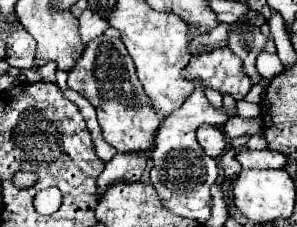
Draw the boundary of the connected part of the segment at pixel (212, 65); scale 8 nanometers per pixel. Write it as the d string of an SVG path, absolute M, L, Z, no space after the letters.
M229 47L193 55L183 77L201 79L201 87L213 87L219 93L229 93L237 101L251 89L251 79L245 75L243 61Z

